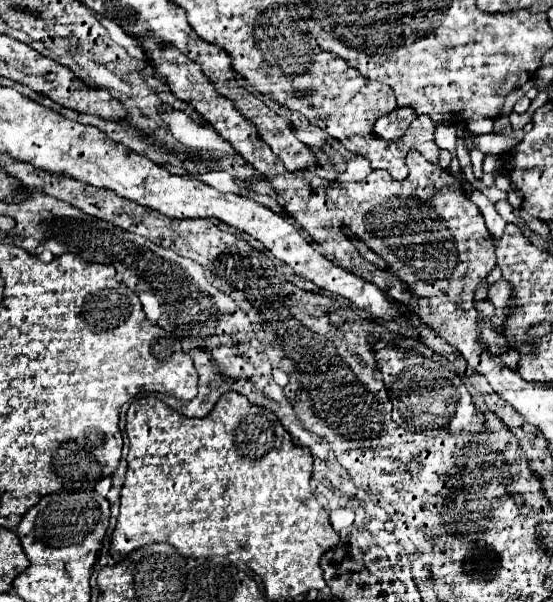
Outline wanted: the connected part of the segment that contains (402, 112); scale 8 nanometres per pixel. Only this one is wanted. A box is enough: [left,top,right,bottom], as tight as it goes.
[373,107,415,139]

